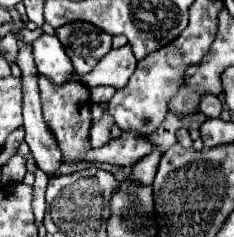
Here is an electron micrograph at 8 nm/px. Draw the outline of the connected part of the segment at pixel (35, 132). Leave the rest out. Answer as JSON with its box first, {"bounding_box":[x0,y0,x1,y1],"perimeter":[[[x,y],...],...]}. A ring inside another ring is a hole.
{"bounding_box":[17,44,61,174],"perimeter":[[[21,44],[17,64],[23,70],[23,126],[25,126],[25,142],[29,144],[33,158],[37,166],[45,174],[55,174],[61,166],[61,152],[55,144],[55,138],[51,136],[43,116],[41,116],[41,104],[39,104],[39,88],[37,88],[37,68],[31,56],[31,46]]]}

